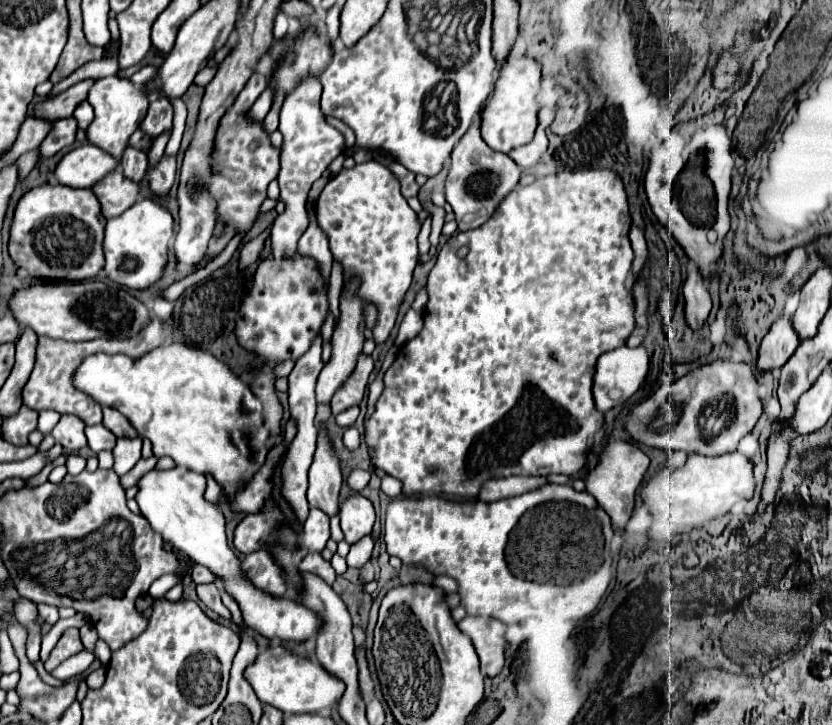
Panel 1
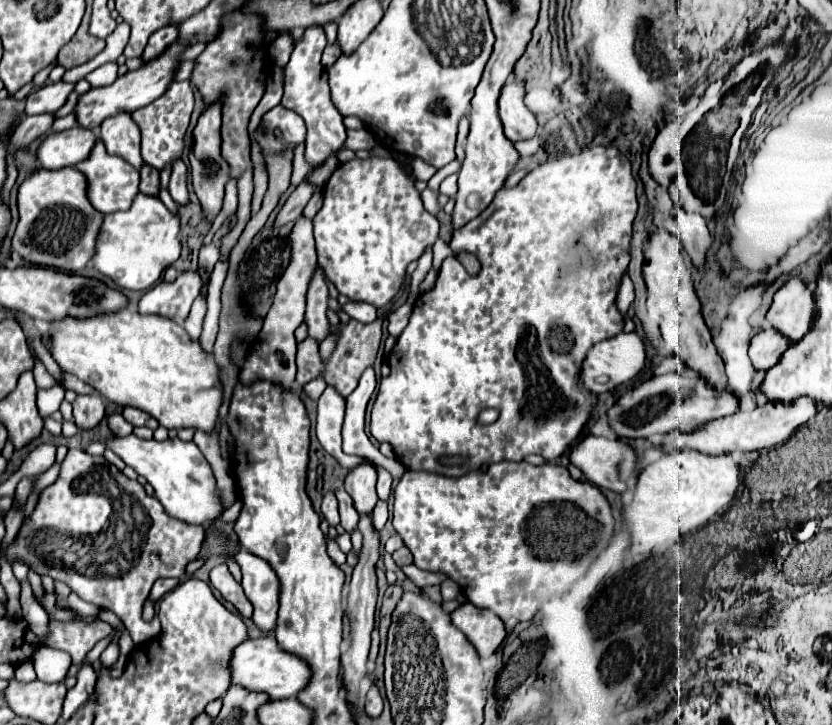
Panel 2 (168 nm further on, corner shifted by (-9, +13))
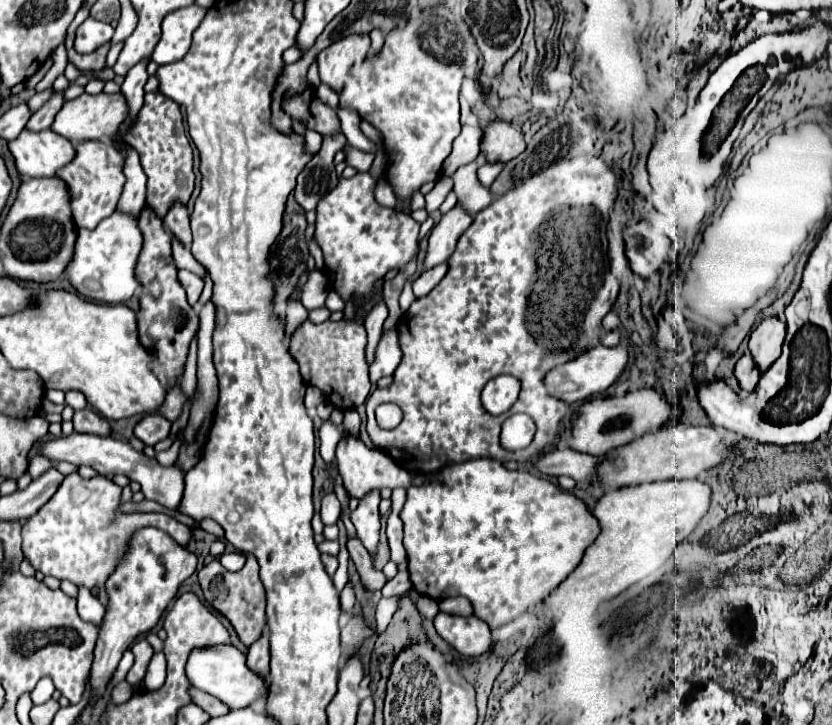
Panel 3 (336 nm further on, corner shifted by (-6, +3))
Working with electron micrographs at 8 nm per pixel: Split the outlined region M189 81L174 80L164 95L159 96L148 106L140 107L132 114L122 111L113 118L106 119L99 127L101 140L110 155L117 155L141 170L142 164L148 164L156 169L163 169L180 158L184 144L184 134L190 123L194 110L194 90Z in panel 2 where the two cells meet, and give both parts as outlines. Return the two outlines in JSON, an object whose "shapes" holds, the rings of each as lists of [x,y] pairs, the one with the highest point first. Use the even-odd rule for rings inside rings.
{"shapes":[[[[174,80],[164,95],[131,114],[131,119],[135,121],[141,131],[142,159],[150,167],[161,170],[167,164],[172,164],[175,159],[180,158],[185,147],[184,134],[186,134],[194,110],[193,88],[189,81]]],[[[122,111],[106,119],[99,127],[98,136],[110,155],[122,157],[135,170],[141,170],[145,164],[141,156],[141,131],[131,114]]]]}

